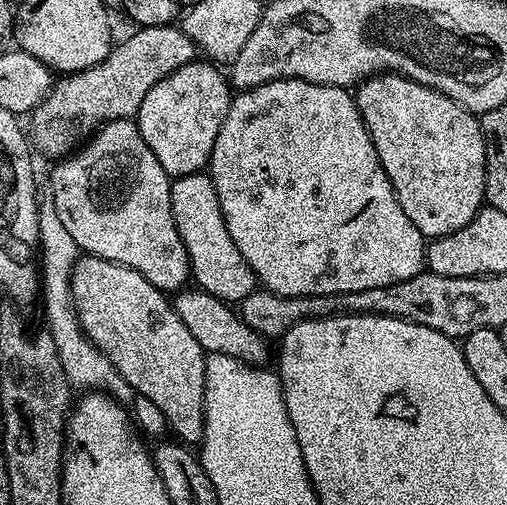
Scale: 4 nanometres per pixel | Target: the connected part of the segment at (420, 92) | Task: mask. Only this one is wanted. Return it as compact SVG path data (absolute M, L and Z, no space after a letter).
M395 74L369 76L363 84L355 89L354 95L356 97L358 110L362 114L362 122L374 142L374 150L378 150L378 162L382 162L382 170L386 170L386 178L390 178L390 186L394 186L394 194L398 198L402 210L406 210L406 218L410 218L410 222L414 222L414 226L418 226L418 230L425 238L449 236L450 234L454 234L454 230L462 230L462 226L469 224L471 220L479 214L482 205L485 203L484 135L480 129L480 121L477 113L469 112L468 109L463 108L461 104L454 102L450 98L446 98L446 94L442 94L430 86L419 84L410 78L397 76Z

